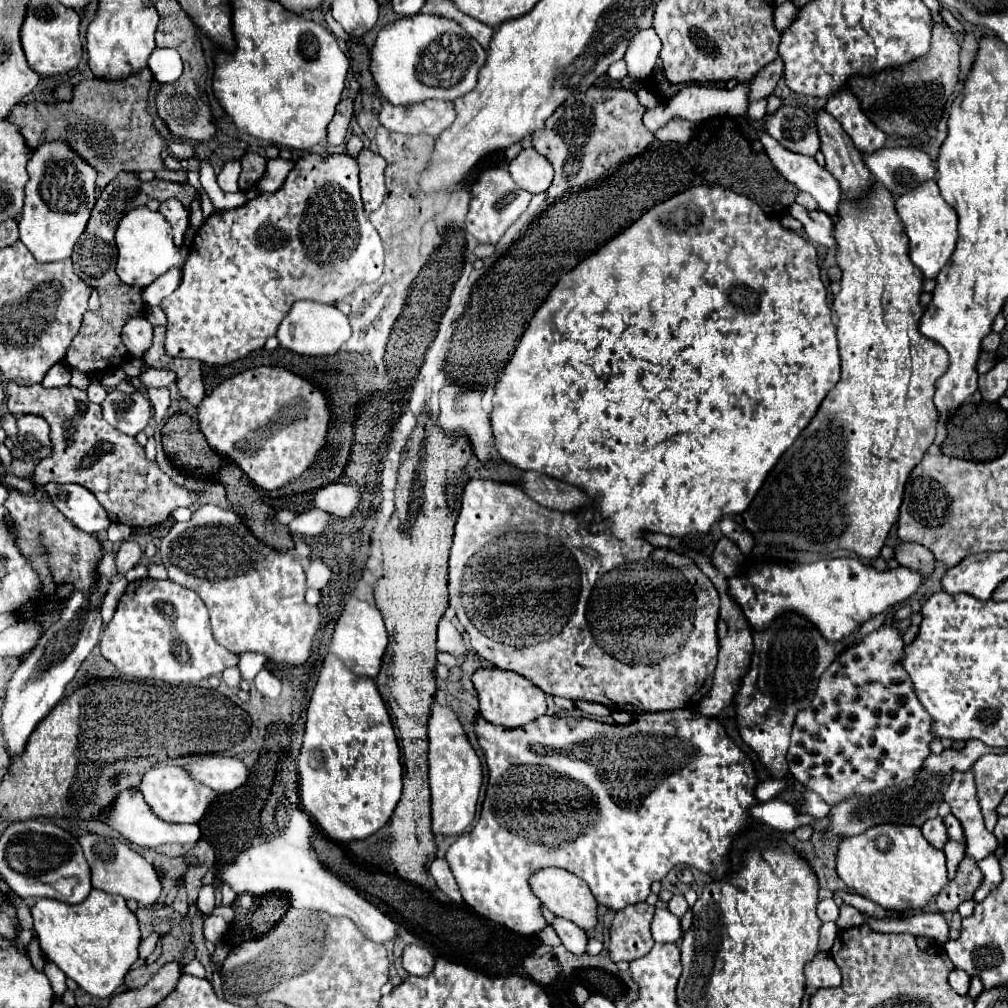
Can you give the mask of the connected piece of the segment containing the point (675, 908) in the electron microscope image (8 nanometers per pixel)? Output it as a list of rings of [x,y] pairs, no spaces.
[[[673,895],[673,899],[669,901],[669,911],[671,911],[673,915],[677,915],[677,917],[683,917],[687,909],[689,909],[689,905],[687,905],[685,897],[683,897],[683,895]]]

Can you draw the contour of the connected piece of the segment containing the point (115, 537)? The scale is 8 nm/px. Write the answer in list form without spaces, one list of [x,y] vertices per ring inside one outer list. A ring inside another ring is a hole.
[[[111,523],[107,533],[109,533],[109,541],[113,541],[113,543],[119,543],[119,541],[125,541],[127,537],[131,537],[131,529],[121,523]]]

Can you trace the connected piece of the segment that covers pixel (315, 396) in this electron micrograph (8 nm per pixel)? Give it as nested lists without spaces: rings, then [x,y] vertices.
[[[261,365],[229,377],[197,405],[199,429],[211,449],[231,457],[265,491],[287,485],[315,463],[327,441],[329,419],[323,391],[279,365]]]

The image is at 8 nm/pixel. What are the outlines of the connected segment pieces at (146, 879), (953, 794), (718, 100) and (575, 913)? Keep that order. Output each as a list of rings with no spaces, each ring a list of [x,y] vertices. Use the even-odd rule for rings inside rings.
[[[93,833],[79,837],[79,843],[91,867],[95,889],[117,893],[125,899],[135,899],[143,907],[153,905],[157,901],[157,897],[161,895],[161,877],[157,869],[149,861],[145,861],[143,855],[139,855],[135,849],[131,849],[117,837],[103,837],[103,835],[93,835]]]
[[[955,771],[953,781],[945,791],[945,801],[951,805],[951,813],[961,821],[967,843],[967,855],[975,859],[993,855],[997,849],[997,839],[985,829],[971,771]]]
[[[749,83],[737,85],[733,89],[717,89],[717,87],[701,87],[701,85],[687,85],[683,87],[675,97],[669,101],[659,103],[653,109],[647,109],[643,115],[643,123],[649,131],[657,131],[663,127],[669,119],[673,117],[683,117],[687,121],[701,121],[701,119],[711,119],[715,115],[727,115],[727,113],[747,113],[747,95],[749,95]]]
[[[545,867],[545,869],[539,869],[535,875],[531,875],[529,887],[551,913],[577,923],[585,931],[595,927],[595,923],[597,923],[597,901],[595,901],[593,893],[589,891],[587,883],[583,879],[579,879],[577,875],[573,875],[565,869]]]

